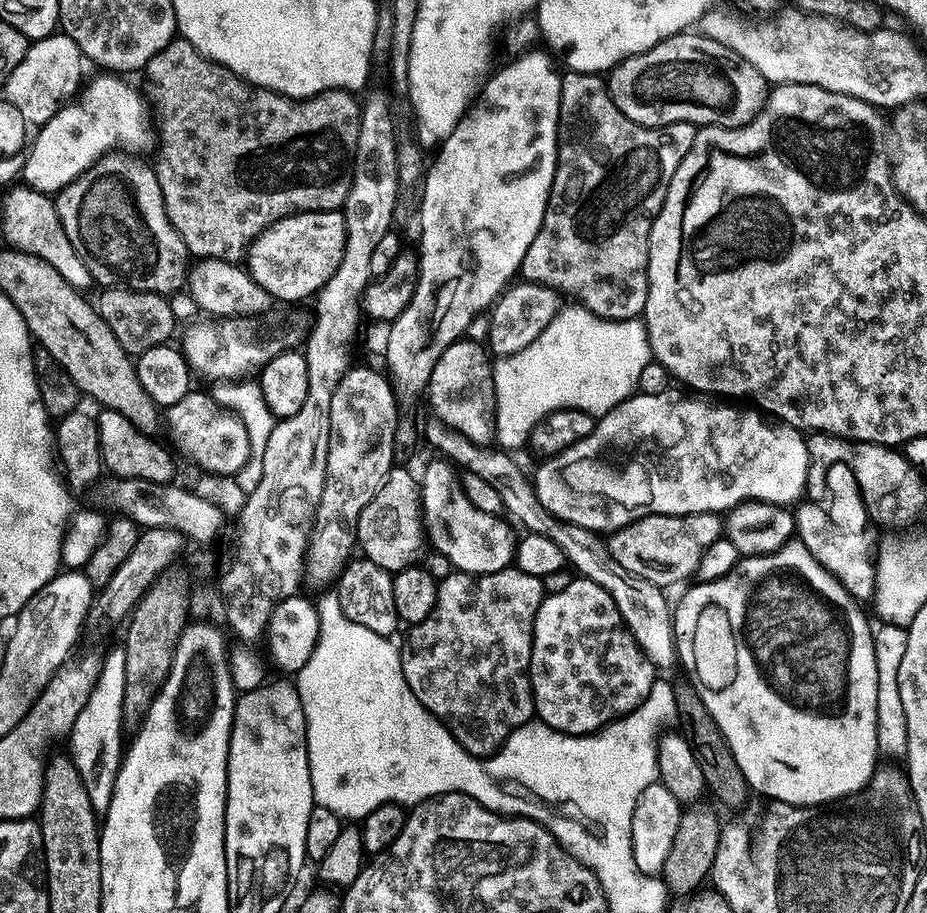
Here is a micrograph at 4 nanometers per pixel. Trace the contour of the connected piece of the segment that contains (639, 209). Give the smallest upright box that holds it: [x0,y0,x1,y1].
[519,71,697,320]

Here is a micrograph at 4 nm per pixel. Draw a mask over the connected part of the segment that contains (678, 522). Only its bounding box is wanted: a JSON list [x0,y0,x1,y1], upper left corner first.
[606,512,725,590]

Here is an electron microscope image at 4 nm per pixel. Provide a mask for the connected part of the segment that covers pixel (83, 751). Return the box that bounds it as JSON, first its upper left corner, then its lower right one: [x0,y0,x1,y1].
[70,646,126,810]

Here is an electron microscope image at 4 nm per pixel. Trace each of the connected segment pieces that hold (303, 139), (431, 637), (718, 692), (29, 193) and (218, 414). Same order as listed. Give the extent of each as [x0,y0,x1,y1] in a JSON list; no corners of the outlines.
[[142,38,361,265],[400,566,546,757],[672,542,878,809],[4,186,94,290],[166,390,251,477]]

